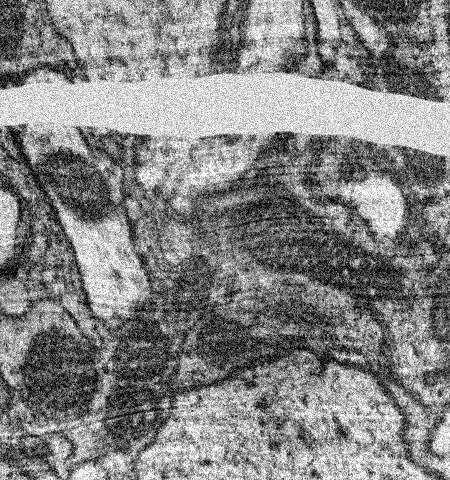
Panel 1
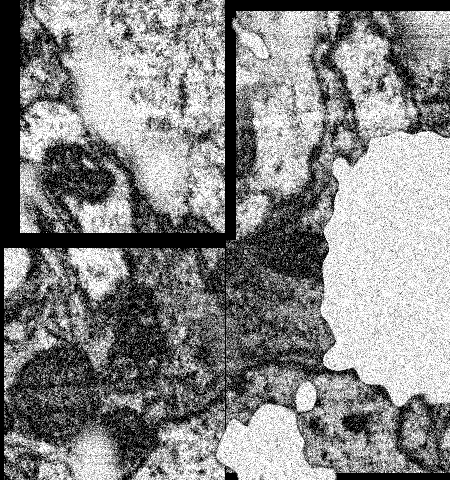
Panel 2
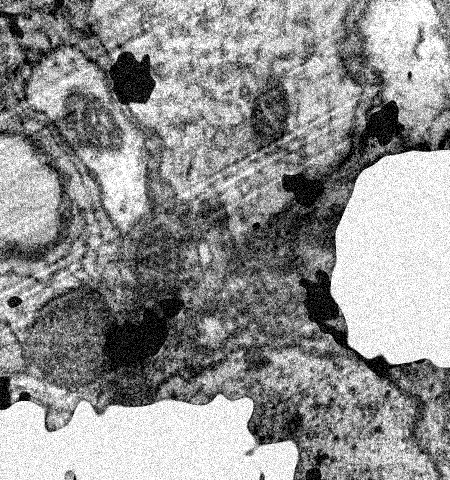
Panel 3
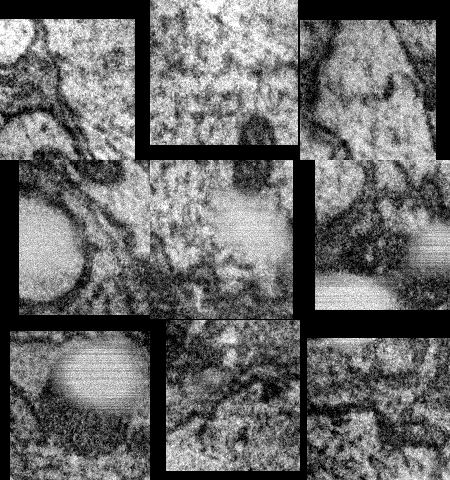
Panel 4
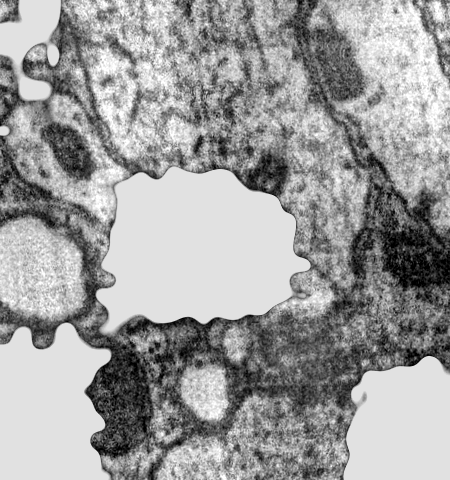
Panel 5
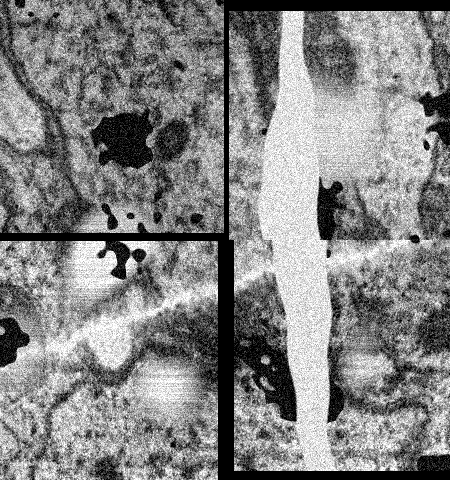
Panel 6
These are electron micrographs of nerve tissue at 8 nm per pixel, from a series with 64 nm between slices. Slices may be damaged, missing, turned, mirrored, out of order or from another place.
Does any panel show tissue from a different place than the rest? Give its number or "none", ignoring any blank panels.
none

